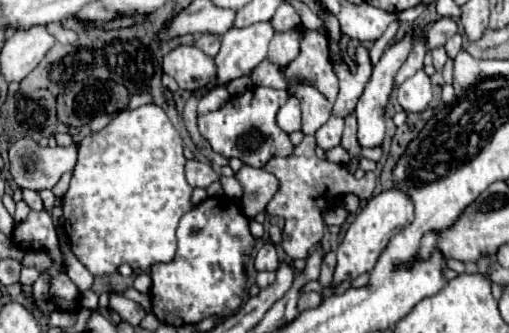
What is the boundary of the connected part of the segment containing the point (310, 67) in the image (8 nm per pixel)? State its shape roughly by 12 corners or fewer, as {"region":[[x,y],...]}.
{"region":[[305,29],[289,81],[311,81],[331,103],[339,79],[327,37]]}

